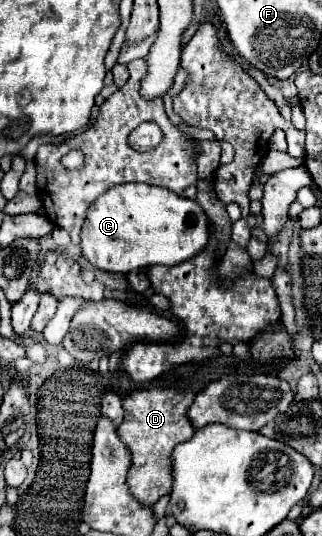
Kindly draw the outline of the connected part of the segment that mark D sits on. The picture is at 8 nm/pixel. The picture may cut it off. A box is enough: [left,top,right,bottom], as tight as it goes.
[118,389,196,507]

